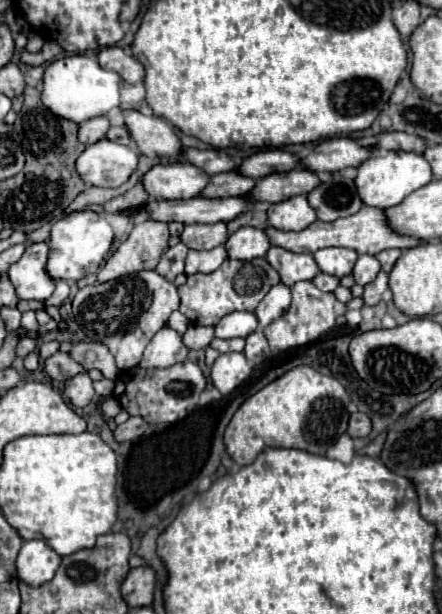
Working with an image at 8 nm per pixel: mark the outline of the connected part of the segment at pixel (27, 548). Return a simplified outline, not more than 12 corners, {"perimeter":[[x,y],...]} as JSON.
{"perimeter":[[24,541],[18,579],[40,587],[54,577],[62,557],[44,541]]}

